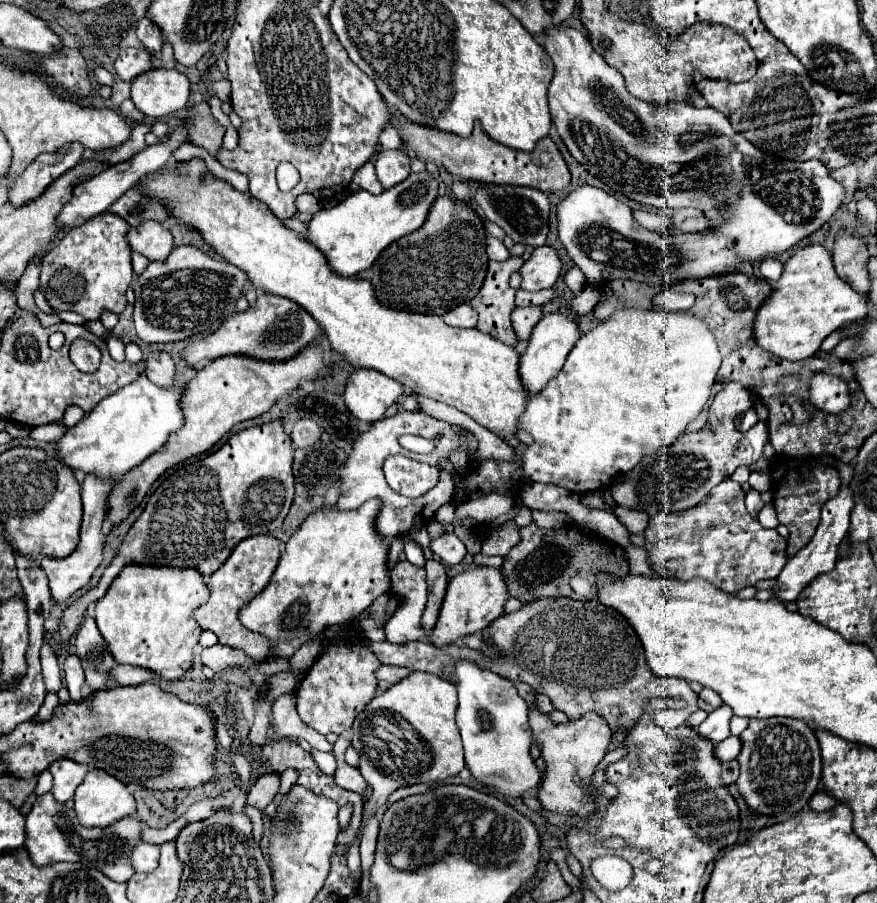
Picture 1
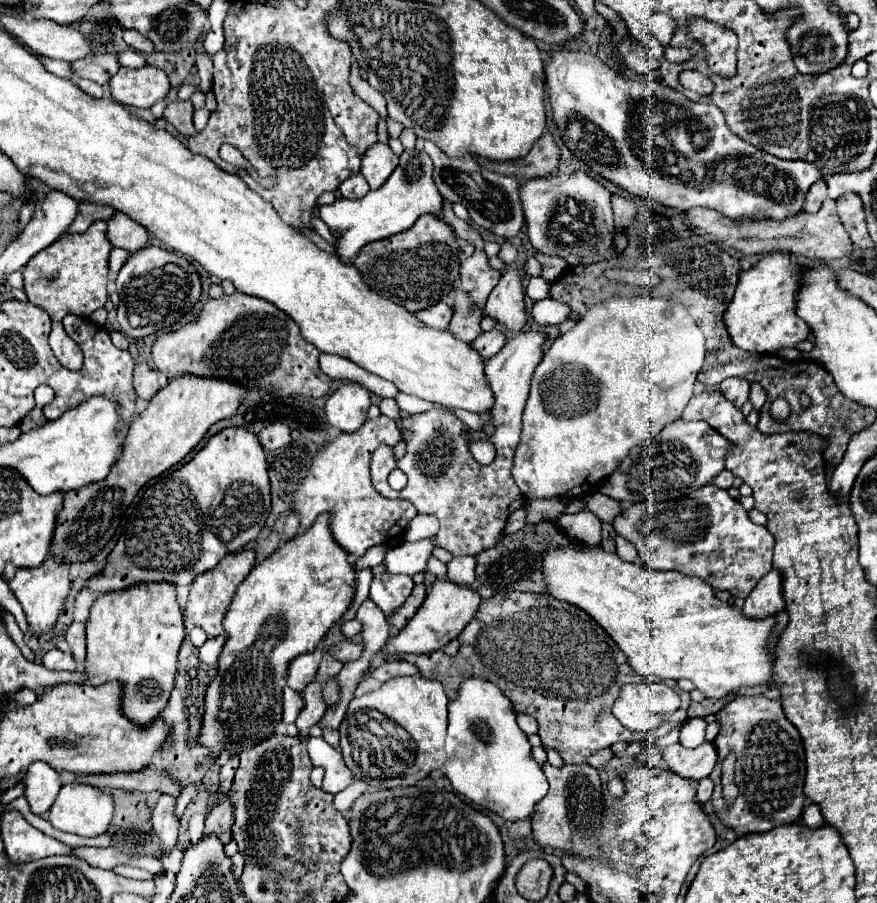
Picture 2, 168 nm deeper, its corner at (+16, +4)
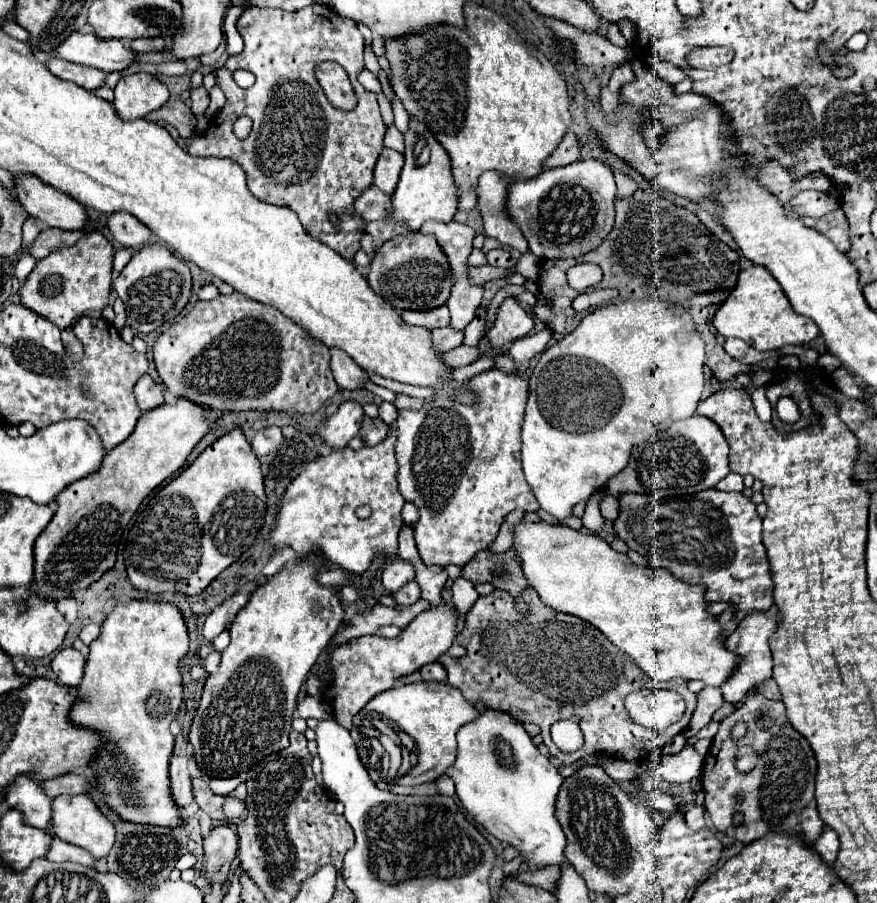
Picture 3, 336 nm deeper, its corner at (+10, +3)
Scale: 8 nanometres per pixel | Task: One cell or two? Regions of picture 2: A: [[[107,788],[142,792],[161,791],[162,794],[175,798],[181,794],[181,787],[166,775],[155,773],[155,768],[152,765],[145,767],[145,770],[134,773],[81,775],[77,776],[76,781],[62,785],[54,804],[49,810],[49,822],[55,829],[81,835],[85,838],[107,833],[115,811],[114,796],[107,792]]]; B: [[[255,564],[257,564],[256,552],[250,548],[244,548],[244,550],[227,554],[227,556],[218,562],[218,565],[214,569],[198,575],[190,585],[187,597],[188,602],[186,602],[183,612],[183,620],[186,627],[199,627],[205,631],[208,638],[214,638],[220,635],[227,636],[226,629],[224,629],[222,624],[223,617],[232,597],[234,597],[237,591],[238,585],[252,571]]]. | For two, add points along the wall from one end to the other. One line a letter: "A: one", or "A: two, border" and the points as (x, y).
A: two, border (76, 780), (94, 784), (105, 789)
B: one

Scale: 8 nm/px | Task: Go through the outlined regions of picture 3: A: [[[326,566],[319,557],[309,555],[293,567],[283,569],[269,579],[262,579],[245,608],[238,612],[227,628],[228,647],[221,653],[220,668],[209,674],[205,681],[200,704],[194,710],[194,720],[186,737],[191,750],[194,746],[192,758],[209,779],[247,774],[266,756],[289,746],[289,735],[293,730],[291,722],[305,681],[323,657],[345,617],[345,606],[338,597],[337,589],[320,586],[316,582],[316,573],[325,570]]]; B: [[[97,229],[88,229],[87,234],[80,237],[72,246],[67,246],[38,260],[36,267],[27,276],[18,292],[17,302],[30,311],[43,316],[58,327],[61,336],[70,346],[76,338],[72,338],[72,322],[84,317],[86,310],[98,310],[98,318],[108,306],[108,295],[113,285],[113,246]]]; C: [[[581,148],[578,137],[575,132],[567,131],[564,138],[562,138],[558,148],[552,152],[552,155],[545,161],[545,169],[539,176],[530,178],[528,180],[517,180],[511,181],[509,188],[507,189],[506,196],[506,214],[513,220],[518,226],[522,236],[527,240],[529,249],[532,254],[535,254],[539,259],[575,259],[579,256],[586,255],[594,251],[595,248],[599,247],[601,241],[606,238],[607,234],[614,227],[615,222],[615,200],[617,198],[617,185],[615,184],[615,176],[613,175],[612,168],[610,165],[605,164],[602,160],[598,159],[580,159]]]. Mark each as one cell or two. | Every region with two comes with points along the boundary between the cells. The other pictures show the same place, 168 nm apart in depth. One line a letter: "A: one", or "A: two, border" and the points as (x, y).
A: one
B: one
C: two, border (579, 159), (567, 165), (545, 169)

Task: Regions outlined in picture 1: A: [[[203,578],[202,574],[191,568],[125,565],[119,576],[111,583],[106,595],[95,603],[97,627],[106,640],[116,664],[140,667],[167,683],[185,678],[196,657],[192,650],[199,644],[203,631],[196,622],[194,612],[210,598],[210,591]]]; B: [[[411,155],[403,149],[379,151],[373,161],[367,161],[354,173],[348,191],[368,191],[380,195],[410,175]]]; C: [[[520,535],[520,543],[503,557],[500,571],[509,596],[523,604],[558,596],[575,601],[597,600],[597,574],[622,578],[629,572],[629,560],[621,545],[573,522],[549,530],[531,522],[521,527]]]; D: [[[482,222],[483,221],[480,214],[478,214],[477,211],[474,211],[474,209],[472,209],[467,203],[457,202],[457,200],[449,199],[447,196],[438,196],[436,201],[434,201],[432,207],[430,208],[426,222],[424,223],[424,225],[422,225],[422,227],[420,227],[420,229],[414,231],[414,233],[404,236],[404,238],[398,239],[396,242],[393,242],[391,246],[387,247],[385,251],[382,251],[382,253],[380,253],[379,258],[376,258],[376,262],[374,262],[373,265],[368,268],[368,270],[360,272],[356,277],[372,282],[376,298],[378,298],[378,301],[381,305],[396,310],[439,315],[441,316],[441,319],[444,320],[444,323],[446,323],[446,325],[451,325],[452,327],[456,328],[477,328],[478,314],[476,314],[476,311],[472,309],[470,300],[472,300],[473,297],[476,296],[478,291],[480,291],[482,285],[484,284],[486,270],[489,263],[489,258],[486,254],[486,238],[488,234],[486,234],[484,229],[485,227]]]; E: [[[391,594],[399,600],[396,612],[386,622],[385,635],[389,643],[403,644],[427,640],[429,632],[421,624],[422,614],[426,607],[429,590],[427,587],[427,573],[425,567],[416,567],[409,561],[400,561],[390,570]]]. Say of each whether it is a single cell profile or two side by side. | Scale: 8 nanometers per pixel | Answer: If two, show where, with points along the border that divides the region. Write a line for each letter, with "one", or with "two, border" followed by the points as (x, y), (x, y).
A: one
B: two, border (373, 161), (377, 180), (384, 190)
C: one
D: two, border (469, 304), (459, 304), (441, 316)
E: one

